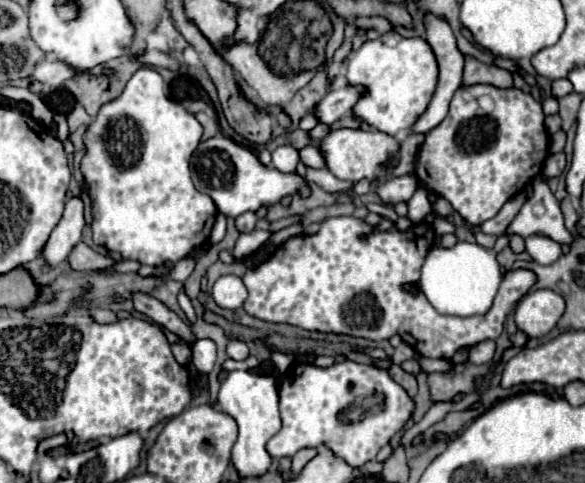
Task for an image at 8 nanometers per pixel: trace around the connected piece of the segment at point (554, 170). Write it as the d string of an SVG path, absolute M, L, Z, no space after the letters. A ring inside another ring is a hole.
M550 154L550 158L544 162L544 174L546 178L554 178L560 176L566 168L566 154Z

